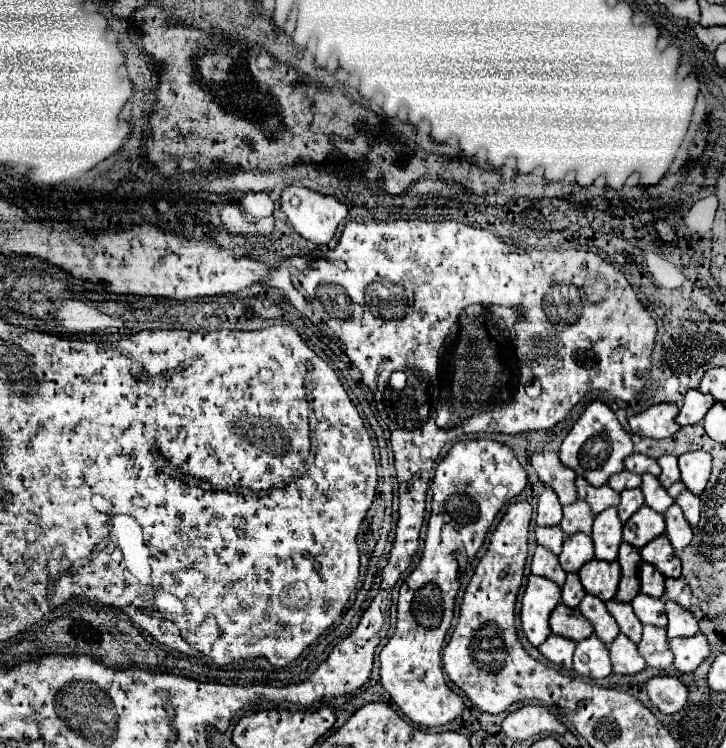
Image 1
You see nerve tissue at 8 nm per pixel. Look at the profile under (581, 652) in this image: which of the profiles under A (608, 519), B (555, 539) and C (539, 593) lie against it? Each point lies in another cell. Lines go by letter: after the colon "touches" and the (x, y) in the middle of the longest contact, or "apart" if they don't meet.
A: apart
B: apart
C: apart

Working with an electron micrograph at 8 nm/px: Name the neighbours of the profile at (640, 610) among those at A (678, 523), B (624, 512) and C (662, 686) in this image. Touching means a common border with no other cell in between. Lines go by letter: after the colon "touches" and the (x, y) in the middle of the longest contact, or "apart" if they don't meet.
A: apart
B: apart
C: apart

